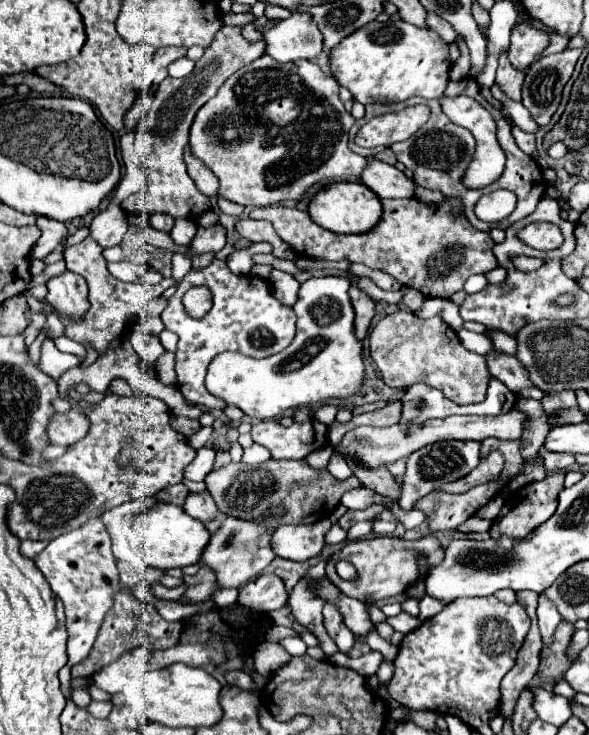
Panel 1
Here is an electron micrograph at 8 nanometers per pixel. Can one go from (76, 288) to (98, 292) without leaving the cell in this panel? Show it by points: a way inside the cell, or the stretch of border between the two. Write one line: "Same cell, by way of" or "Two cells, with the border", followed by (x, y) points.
Two cells, with the border (82, 317), (90, 308), (87, 281), (84, 281), (81, 274), (67, 271)

